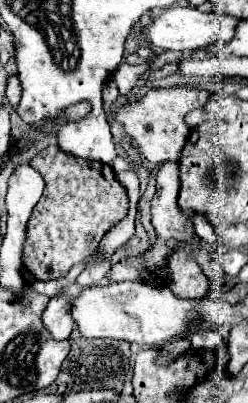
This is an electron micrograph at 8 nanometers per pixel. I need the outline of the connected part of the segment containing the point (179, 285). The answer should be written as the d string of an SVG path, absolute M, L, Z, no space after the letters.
M179 246L169 254L169 282L167 286L179 298L201 298L209 294L209 280L205 278L201 266L193 262L193 250L189 246Z

